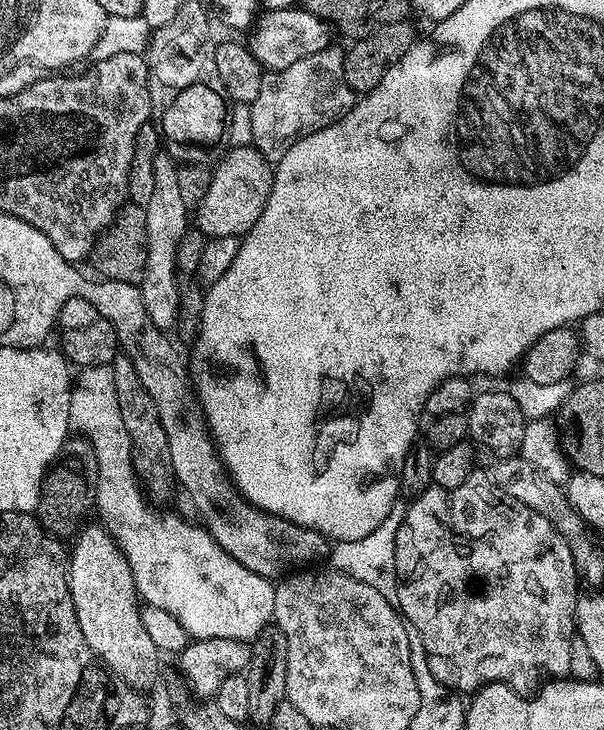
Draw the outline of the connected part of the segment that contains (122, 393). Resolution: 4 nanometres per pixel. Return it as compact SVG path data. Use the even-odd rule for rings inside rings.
M126 354L117 355L110 367L114 374L114 394L118 394L118 410L132 443L132 472L136 475L144 496L153 505L168 504L172 495L178 492L178 481L170 462L170 442L166 438L166 430L162 430L158 406L154 406L154 398L146 394L146 386L142 386L138 379L138 370L134 370Z

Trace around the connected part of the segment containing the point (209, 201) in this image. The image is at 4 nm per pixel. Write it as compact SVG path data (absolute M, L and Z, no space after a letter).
M232 146L223 153L222 159L216 166L217 168L214 168L212 172L210 190L206 190L206 198L200 203L200 207L195 213L195 223L208 238L214 236L243 238L254 226L254 222L258 222L258 218L270 198L273 165L255 146L246 148Z

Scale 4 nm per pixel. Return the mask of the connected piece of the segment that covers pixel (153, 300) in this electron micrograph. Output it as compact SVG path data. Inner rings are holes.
M161 150L154 158L154 194L150 194L150 202L143 205L146 214L146 266L144 276L138 285L142 294L142 306L146 306L146 314L150 314L150 322L165 330L175 329L178 318L178 298L180 287L176 284L176 251L182 234L190 227L190 210L182 202L182 194L178 191L178 174L180 168L172 161L167 150Z

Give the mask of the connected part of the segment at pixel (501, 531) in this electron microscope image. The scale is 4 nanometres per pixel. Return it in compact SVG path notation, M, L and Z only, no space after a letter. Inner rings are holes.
M473 478L467 480L457 488L438 488L431 486L426 491L407 505L406 532L412 535L412 548L420 561L416 564L416 573L412 580L406 579L397 590L398 611L411 627L418 630L424 644L434 650L440 656L448 651L456 652L456 682L460 686L461 693L475 693L487 684L507 684L516 694L532 694L537 691L549 678L564 678L570 673L570 650L572 642L577 635L576 630L576 602L578 591L578 577L574 558L570 554L568 541L558 530L554 530L552 523L542 514L530 510L522 502L515 500L510 494L506 494L492 483L491 479Z

